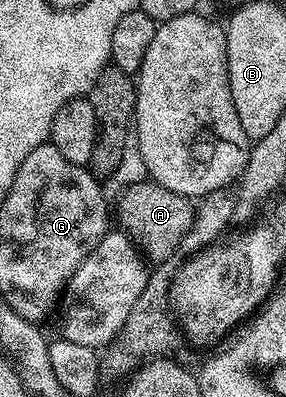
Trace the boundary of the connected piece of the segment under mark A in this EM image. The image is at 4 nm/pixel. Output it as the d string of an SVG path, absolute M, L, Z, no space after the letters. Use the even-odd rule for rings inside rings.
M151 179L136 181L120 197L120 221L123 232L138 243L143 256L152 263L164 263L168 256L183 246L184 237L190 231L194 205L187 197L170 191Z

